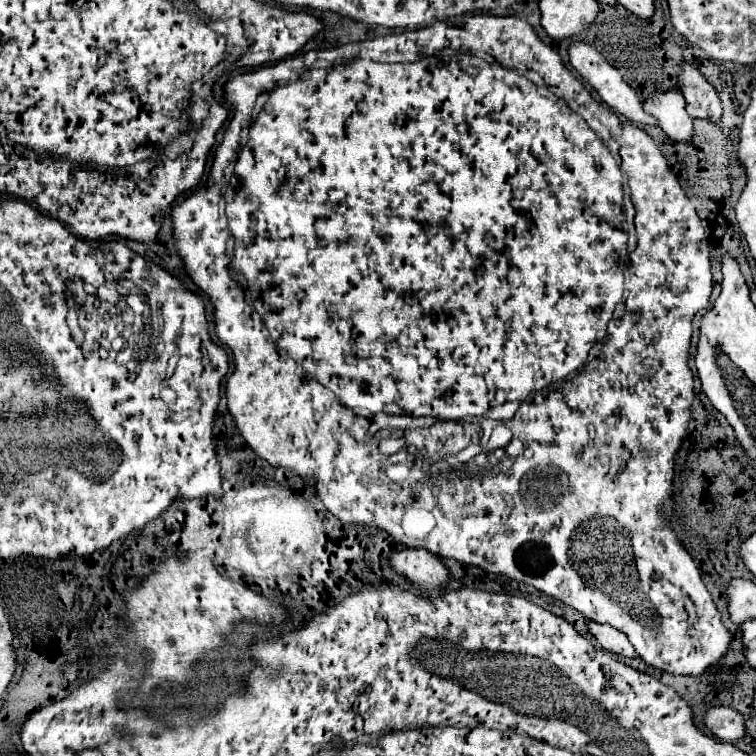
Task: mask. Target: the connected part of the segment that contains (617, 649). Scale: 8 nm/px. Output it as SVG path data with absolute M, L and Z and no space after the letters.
M589 621L589 633L599 641L599 645L607 651L625 655L625 657L635 657L635 649L631 649L631 643L623 633L611 625L601 625L595 621Z

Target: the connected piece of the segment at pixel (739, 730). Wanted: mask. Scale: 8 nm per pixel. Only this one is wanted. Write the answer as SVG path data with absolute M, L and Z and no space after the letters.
M711 707L705 713L703 725L721 741L735 741L745 735L745 721L743 717L729 707Z

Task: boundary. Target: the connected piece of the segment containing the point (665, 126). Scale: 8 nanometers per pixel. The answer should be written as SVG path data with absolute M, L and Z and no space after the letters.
M667 89L667 91L653 91L647 95L645 103L643 103L643 109L647 113L651 113L657 121L659 121L659 127L675 141L691 141L693 137L693 119L687 115L685 111L685 97L681 95L679 89Z

